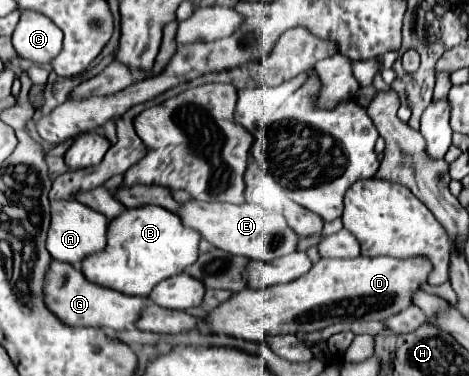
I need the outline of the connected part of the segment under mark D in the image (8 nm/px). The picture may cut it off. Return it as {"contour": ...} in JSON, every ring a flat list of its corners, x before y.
{"contour":[[359,256,353,260,317,262,301,278,269,288,245,288,215,308,201,330,229,334,243,340,263,342,267,334,305,334,323,330,337,322,387,320,413,304,413,294,427,282,433,266,429,258,389,258]]}

